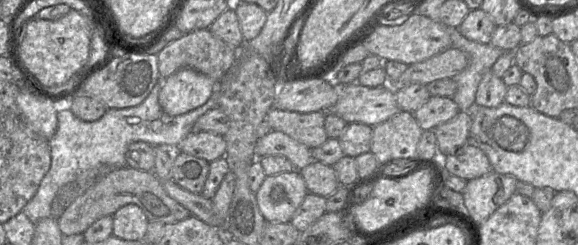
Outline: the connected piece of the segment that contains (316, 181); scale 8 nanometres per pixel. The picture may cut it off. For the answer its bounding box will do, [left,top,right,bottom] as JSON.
[298,160,341,198]

